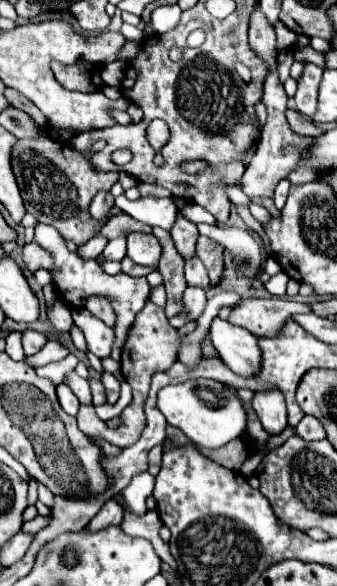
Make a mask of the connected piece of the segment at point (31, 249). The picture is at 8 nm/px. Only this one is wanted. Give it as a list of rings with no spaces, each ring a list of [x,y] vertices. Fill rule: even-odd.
[[[31,241],[23,247],[23,261],[27,263],[29,271],[37,271],[37,269],[51,269],[53,267],[53,255],[49,251],[45,251],[39,243]]]

